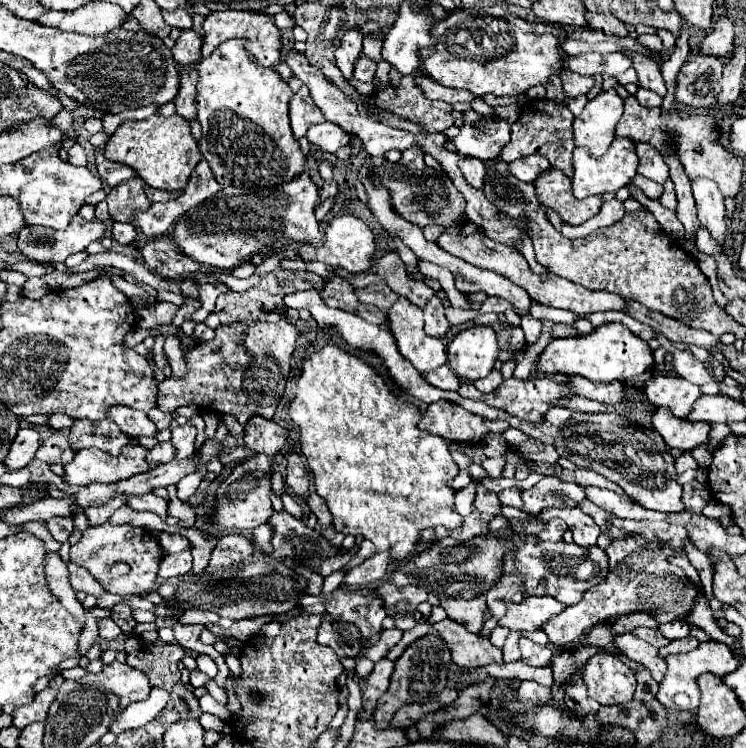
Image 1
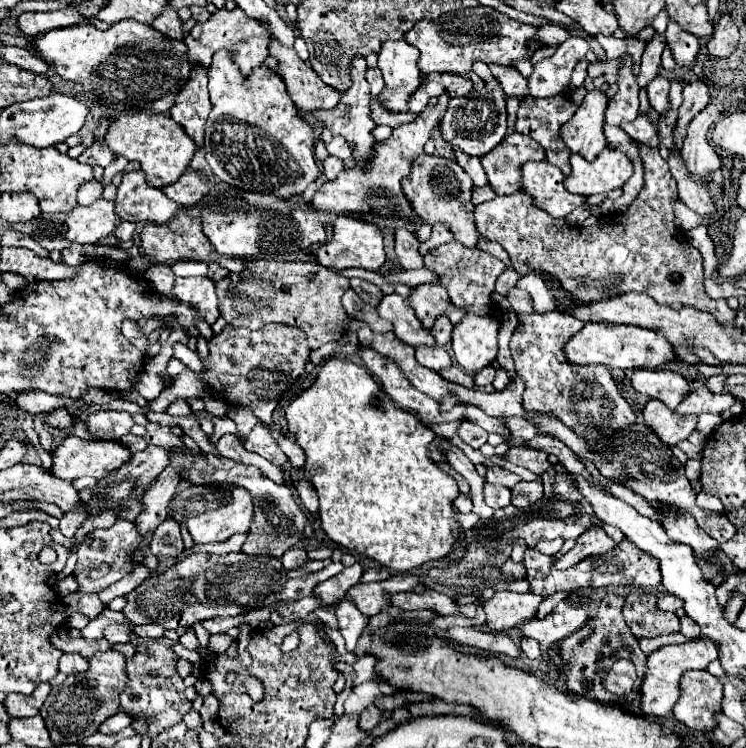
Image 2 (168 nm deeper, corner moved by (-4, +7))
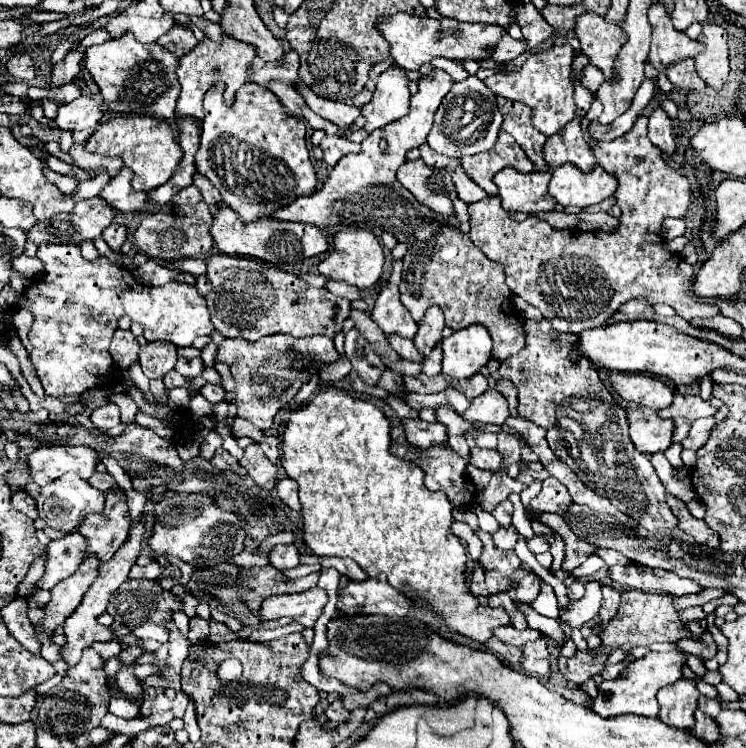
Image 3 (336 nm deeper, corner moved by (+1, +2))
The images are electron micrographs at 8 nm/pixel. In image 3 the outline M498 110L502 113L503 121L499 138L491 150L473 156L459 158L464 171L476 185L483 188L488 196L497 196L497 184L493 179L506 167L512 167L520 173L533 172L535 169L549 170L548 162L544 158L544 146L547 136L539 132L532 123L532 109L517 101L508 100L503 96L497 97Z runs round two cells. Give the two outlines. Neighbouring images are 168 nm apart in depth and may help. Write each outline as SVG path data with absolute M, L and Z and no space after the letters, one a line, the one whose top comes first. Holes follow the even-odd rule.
M503 96L497 97L497 103L503 116L501 131L511 134L513 140L524 149L536 170L549 170L543 154L547 136L533 126L532 109Z
M501 131L491 150L473 156L459 158L464 171L476 185L483 188L488 196L497 196L497 184L493 179L506 167L520 173L533 172L535 167L529 161L524 149L518 145L511 134Z

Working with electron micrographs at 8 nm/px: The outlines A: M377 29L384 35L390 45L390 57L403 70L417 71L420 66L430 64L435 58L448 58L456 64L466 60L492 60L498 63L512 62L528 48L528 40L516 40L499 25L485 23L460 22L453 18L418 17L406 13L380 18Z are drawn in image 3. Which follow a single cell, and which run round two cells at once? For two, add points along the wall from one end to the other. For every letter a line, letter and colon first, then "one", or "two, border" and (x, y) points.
A: two, border (507, 33), (493, 46), (489, 55), (490, 58)

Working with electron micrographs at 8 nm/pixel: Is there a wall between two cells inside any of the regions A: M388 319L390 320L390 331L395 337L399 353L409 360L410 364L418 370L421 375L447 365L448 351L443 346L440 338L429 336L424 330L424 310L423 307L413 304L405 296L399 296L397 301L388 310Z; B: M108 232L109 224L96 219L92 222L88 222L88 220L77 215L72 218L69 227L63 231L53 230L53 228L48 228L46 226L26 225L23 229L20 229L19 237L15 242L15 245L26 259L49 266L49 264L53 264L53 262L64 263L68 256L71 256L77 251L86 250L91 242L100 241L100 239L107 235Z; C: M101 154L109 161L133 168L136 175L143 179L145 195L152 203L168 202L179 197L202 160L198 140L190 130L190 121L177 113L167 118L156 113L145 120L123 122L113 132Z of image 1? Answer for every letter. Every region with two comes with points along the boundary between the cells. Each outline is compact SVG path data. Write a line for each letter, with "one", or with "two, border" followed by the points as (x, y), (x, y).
A: one
B: one
C: two, border (144, 185), (146, 184), (158, 189), (180, 191)

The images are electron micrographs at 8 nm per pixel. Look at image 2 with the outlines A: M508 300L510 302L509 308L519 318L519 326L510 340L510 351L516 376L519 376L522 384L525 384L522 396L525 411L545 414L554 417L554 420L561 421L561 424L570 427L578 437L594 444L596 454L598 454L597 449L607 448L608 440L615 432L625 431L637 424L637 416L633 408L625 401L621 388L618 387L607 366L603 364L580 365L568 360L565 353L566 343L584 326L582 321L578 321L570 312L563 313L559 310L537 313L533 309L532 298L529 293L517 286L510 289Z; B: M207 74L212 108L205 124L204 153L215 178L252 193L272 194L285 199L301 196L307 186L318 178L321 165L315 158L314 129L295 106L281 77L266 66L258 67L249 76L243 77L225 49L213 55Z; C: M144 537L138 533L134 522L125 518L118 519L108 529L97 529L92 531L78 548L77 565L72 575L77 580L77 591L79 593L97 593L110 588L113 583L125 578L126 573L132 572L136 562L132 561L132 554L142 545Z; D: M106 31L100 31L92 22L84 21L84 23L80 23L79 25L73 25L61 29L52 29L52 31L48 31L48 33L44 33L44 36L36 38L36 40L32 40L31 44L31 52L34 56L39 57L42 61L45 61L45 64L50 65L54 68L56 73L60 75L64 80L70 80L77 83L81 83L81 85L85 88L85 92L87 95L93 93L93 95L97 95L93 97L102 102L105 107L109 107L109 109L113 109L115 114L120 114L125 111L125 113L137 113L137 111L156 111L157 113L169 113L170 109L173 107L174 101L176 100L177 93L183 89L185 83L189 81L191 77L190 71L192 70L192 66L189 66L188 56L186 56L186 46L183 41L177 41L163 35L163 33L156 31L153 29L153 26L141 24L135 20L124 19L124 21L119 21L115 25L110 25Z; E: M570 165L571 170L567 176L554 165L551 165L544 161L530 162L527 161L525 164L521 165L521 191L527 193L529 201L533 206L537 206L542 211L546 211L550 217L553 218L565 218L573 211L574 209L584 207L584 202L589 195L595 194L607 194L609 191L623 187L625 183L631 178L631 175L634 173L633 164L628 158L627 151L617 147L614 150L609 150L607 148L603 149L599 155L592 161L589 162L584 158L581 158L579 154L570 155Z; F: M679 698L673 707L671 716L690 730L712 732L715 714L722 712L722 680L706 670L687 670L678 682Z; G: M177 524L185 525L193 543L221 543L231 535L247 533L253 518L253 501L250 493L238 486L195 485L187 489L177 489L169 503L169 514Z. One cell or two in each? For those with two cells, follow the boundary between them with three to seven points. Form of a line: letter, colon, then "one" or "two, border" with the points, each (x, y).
A: one
B: one
C: one
D: one
E: two, border (566, 176), (562, 184), (570, 192), (585, 198)
F: one
G: one

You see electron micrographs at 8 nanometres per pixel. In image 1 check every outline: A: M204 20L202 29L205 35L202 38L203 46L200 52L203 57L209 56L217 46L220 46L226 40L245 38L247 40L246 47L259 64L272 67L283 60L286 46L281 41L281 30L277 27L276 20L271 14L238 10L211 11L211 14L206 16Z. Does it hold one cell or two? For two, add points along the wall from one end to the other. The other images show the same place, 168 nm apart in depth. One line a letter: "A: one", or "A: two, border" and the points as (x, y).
A: one

